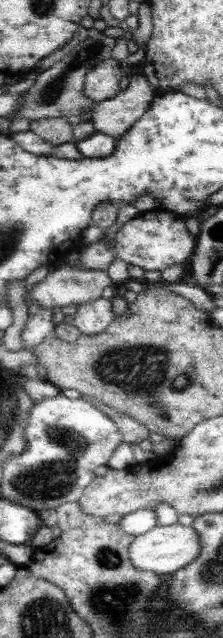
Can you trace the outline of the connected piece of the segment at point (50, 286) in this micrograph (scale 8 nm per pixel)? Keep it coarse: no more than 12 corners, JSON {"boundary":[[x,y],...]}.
{"boundary":[[56,269],[26,304],[80,306],[102,298],[107,271]]}

